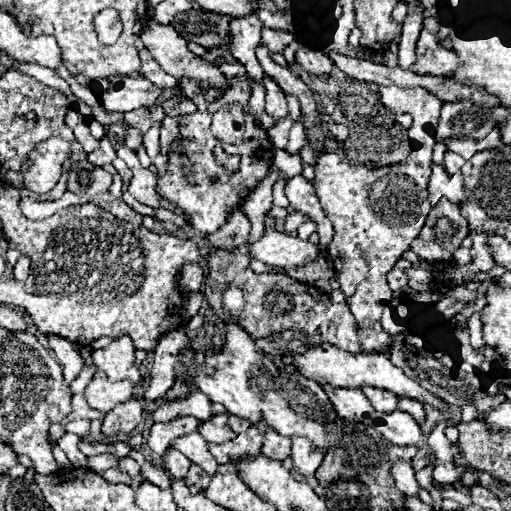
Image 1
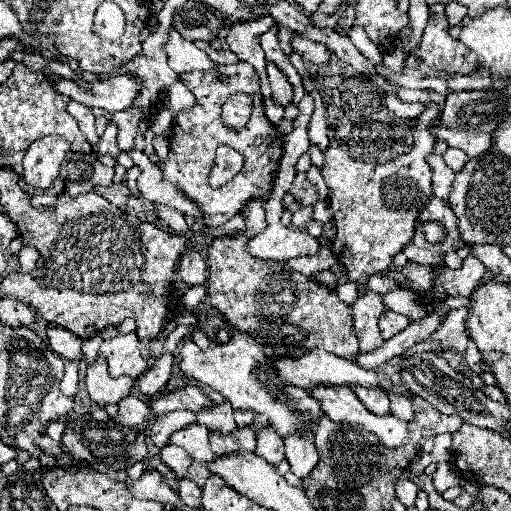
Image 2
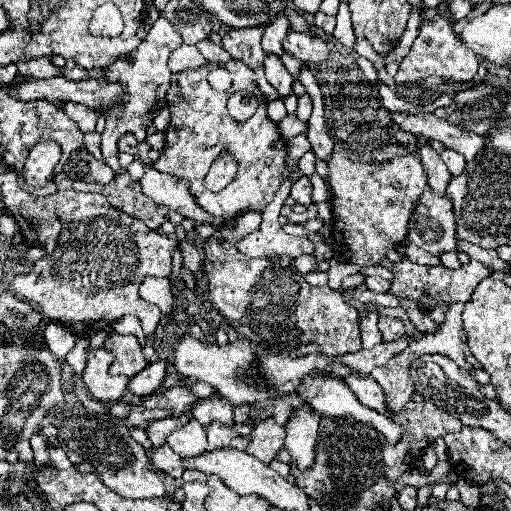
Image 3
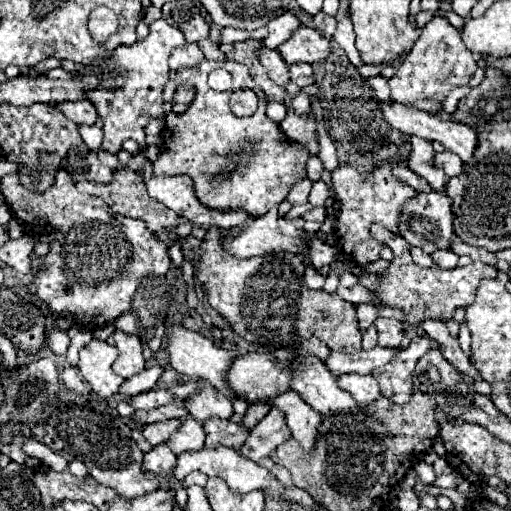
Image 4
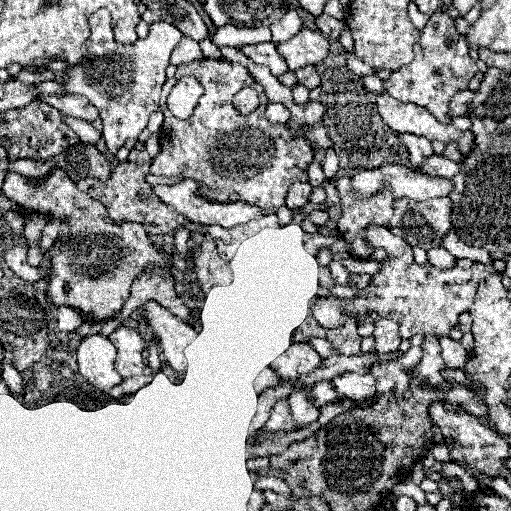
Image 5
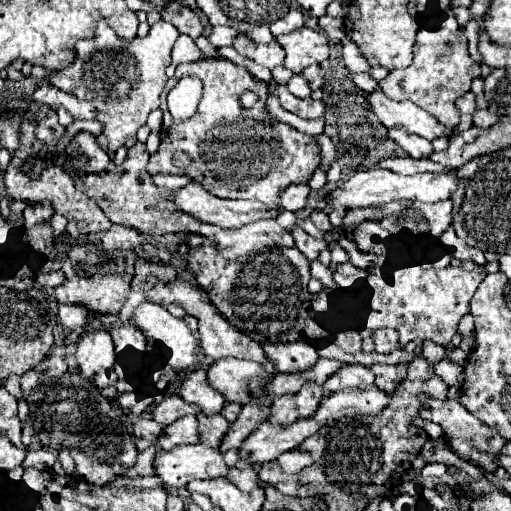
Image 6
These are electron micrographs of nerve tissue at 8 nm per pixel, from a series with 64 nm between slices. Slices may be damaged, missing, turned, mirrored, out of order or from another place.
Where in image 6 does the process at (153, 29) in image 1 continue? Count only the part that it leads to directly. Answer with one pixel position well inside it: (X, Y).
(185, 51)

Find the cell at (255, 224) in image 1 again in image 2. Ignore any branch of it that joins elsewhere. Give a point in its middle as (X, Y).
(283, 310)

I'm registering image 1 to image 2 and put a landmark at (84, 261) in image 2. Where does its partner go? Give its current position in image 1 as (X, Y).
(80, 267)

